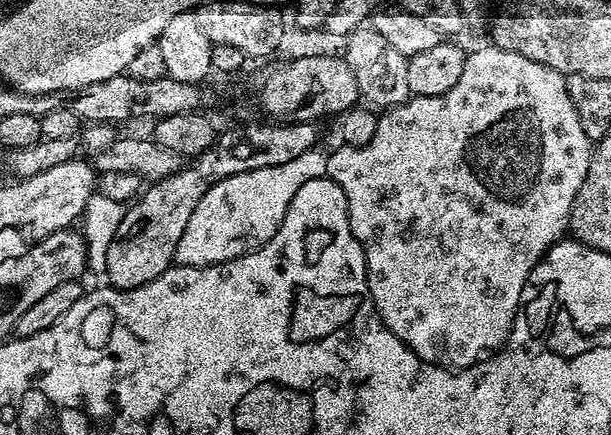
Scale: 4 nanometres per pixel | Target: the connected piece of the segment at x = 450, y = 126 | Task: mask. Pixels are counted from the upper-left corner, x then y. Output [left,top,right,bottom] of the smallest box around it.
[325,44,592,370]

